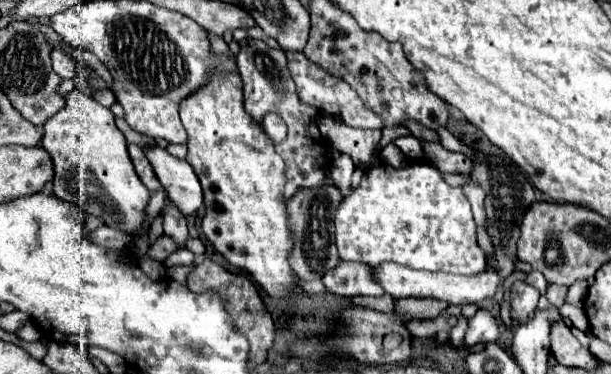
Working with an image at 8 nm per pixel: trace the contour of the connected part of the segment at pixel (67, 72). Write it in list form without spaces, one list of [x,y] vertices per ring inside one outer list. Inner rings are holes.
[[[54,49],[52,51],[52,67],[54,67],[54,71],[62,79],[74,79],[74,77],[78,77],[76,63],[64,51],[60,51],[60,49]]]

